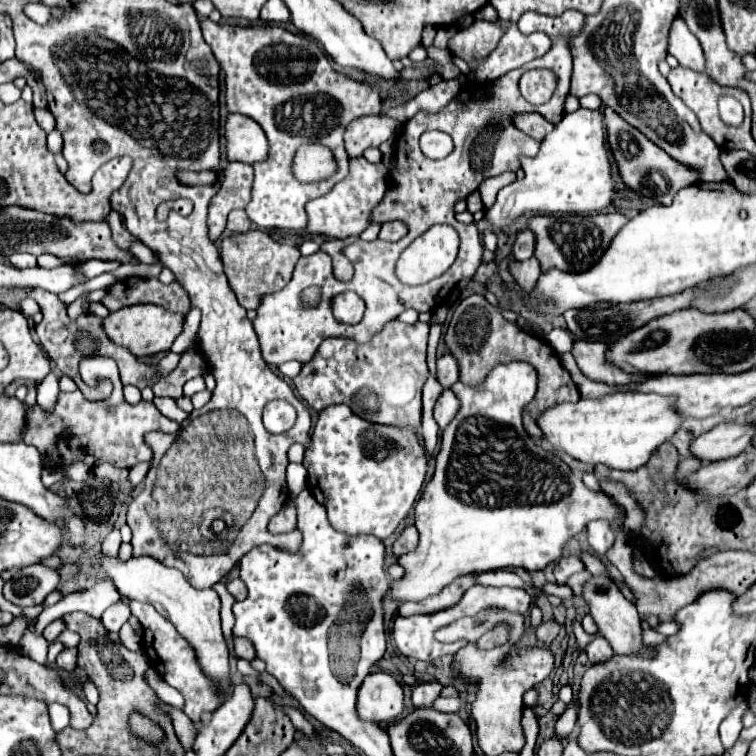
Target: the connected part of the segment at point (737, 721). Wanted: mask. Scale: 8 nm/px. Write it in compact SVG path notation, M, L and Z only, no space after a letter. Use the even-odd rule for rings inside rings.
M742 700L724 720L722 720L722 724L720 724L720 738L722 738L722 744L724 744L724 748L730 748L736 740L738 740L738 736L740 736L740 732L742 732L742 718L744 718L744 714L748 712L748 702L746 700Z

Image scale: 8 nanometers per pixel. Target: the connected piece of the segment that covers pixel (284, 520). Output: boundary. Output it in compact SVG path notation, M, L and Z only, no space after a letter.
M288 500L282 506L280 514L270 520L268 530L270 532L288 532L288 530L294 530L294 528L296 528L296 506L294 506L292 500Z

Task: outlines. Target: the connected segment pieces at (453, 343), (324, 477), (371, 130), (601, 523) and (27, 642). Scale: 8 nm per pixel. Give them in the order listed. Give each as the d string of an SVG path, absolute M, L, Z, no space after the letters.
M472 294L458 302L458 306L454 308L452 320L448 324L448 330L446 330L446 344L448 344L450 352L454 356L458 356L458 364L460 364L460 372L462 372L460 380L470 386L480 384L482 376L486 376L486 372L498 362L524 360L536 368L538 392L536 392L534 400L526 406L526 416L524 416L524 424L532 438L544 438L542 430L538 428L538 418L542 416L542 412L546 412L548 408L554 408L556 404L562 404L562 402L580 400L580 392L578 392L570 372L562 366L558 352L546 340L540 340L538 336L532 336L526 330L522 330L518 324L508 322L502 316L502 310L498 306L492 306L488 300L484 300L484 294Z
M346 404L330 406L320 412L316 428L312 432L312 444L304 452L304 462L308 470L308 490L324 504L330 524L346 534L370 532L380 540L394 534L400 522L408 516L416 504L424 476L426 476L426 454L418 444L418 438L404 428L384 428L380 424L370 424L356 416Z
M364 116L348 124L344 144L350 158L362 156L366 148L376 148L398 132L400 124L386 116Z
M596 520L590 522L586 528L588 534L588 542L594 548L594 552L598 556L606 556L606 552L612 548L614 544L614 532L610 530L610 526L606 524L606 520Z
M30 626L30 628L26 630L26 634L22 636L22 640L20 640L20 650L22 650L28 658L32 658L32 660L36 660L36 662L40 662L40 664L46 664L48 642L44 640L44 636L36 636L36 634L34 634L34 626Z

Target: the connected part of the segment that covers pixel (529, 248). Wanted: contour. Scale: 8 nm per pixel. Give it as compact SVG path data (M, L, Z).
M522 230L518 236L516 236L516 242L514 242L514 258L516 260L528 260L530 256L534 256L534 246L536 246L536 236L532 230Z

